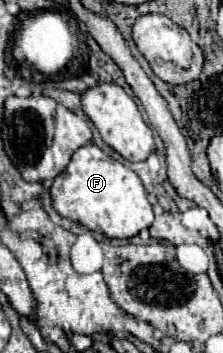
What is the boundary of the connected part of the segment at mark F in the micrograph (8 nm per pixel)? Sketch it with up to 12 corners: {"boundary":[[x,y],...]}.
{"boundary":[[95,144],[53,180],[53,208],[107,238],[153,224],[141,178]]}

